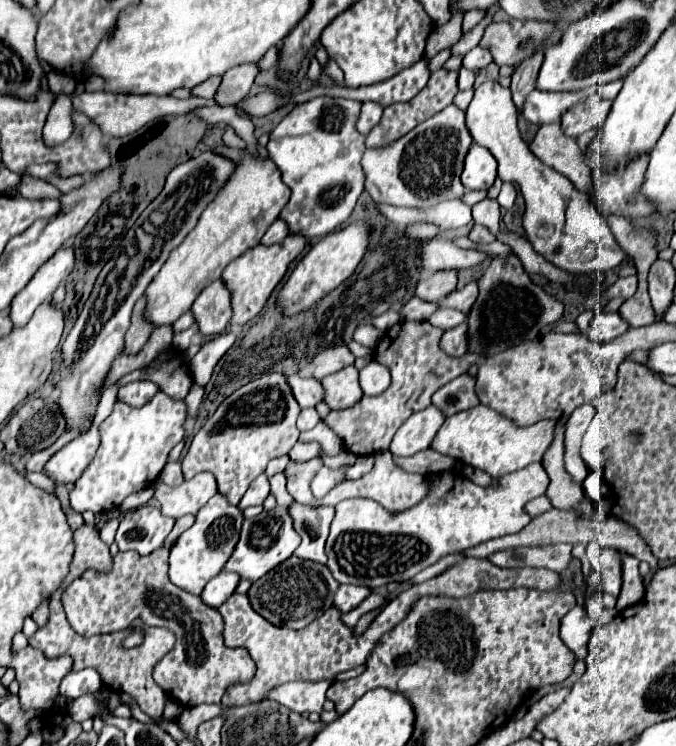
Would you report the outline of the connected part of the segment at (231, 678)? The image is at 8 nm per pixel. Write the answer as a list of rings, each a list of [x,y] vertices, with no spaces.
[[[159,548],[151,556],[139,556],[137,552],[117,552],[113,556],[113,566],[107,572],[97,572],[97,570],[85,570],[77,580],[73,580],[65,590],[63,590],[63,608],[69,624],[75,628],[77,634],[81,636],[93,636],[93,634],[107,634],[107,632],[117,632],[125,630],[131,624],[135,624],[135,618],[139,618],[147,626],[165,626],[171,632],[175,632],[177,642],[173,648],[173,654],[165,654],[161,662],[153,668],[153,680],[165,690],[165,694],[179,702],[185,708],[193,708],[199,704],[219,704],[221,696],[225,694],[229,684],[235,682],[247,682],[255,674],[255,664],[249,658],[247,650],[243,648],[225,648],[223,644],[223,620],[221,614],[215,608],[209,608],[199,596],[187,594],[185,590],[177,588],[171,584],[167,578],[167,558],[169,550]]]

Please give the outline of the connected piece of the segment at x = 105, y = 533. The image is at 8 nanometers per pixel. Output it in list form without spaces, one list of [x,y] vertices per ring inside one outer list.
[[[113,518],[113,520],[109,520],[109,522],[105,522],[105,524],[101,526],[99,536],[101,536],[101,540],[103,540],[105,544],[111,544],[111,542],[113,542],[117,526],[119,526],[119,518]]]

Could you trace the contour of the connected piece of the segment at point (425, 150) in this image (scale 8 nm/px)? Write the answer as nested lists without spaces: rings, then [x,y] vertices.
[[[451,104],[393,144],[367,148],[361,158],[367,178],[365,190],[379,204],[405,208],[431,208],[443,200],[461,198],[465,188],[459,176],[467,150],[469,130],[465,126],[465,118],[461,118],[461,110]]]

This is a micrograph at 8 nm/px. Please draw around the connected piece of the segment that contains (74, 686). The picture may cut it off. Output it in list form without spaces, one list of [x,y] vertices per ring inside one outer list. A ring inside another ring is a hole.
[[[79,670],[79,672],[69,672],[63,682],[61,682],[61,696],[65,698],[79,698],[85,692],[89,692],[95,686],[95,672],[91,670]]]

